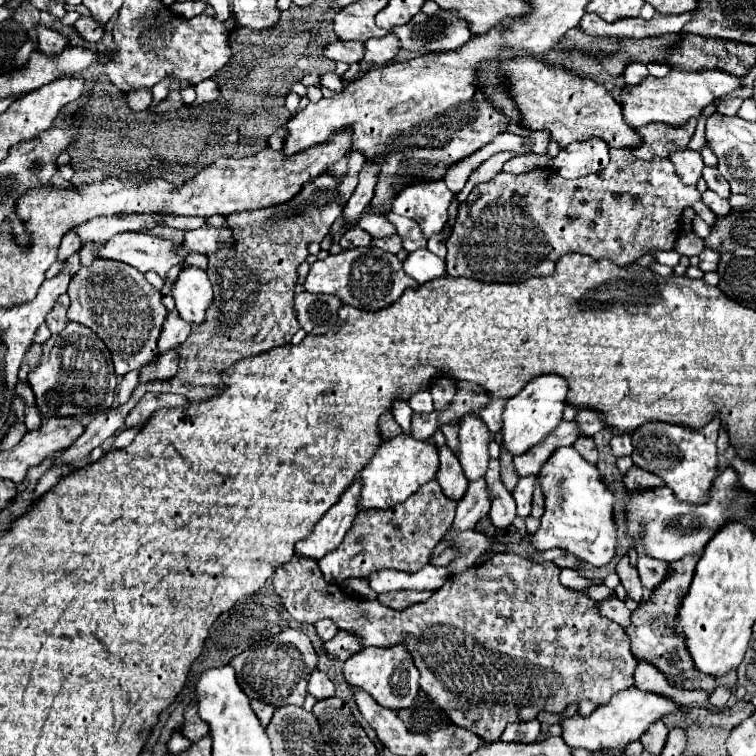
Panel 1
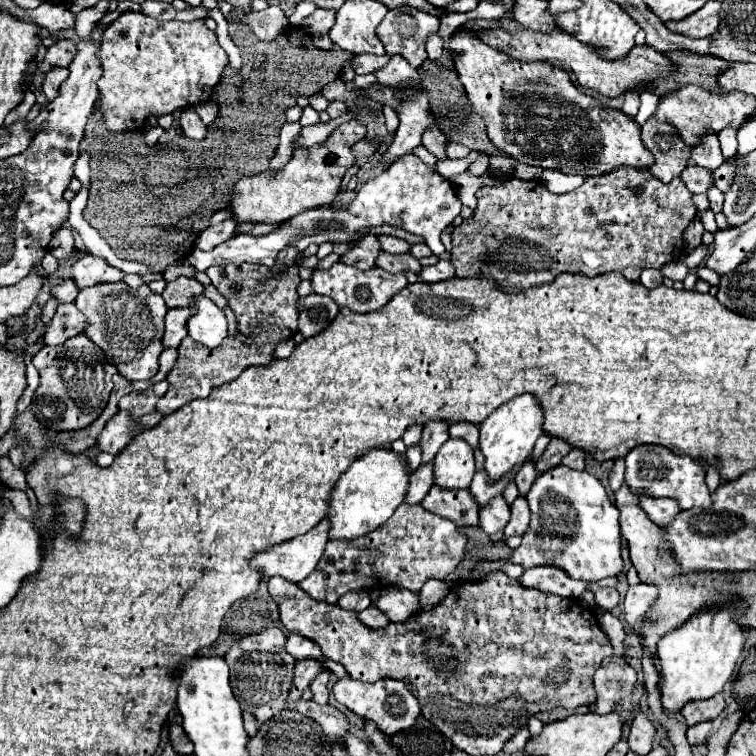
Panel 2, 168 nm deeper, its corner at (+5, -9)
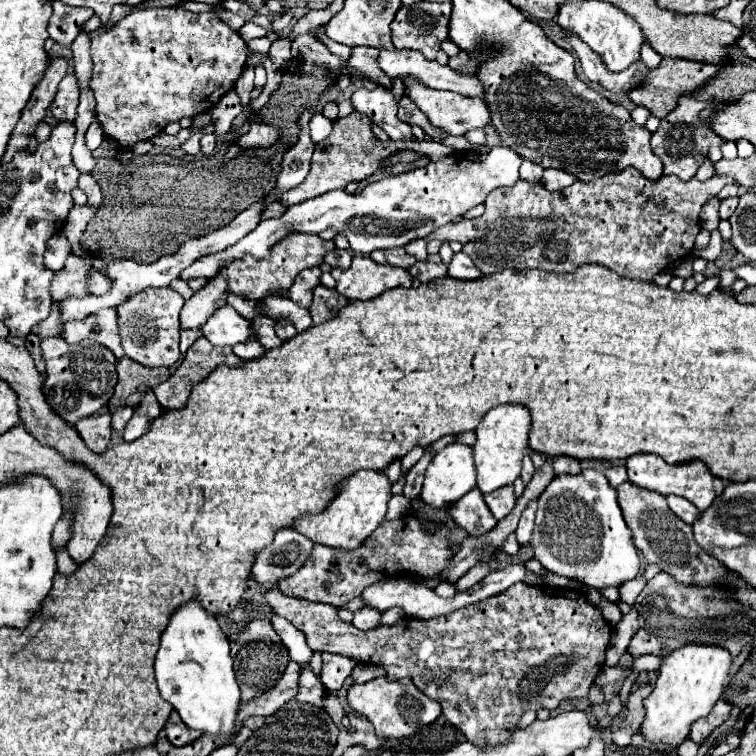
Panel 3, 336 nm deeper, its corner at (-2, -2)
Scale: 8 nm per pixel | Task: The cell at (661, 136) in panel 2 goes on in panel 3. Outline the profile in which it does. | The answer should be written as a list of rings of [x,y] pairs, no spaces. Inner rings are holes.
[[[682,96],[678,106],[666,118],[660,120],[658,130],[652,134],[652,150],[662,160],[664,174],[674,174],[680,180],[694,178],[698,168],[706,160],[708,150],[712,146],[722,146],[726,142],[720,140],[720,136],[716,136],[716,132],[712,132],[712,128],[708,128],[708,124],[700,120],[700,112],[704,108],[708,108],[708,102],[700,102],[692,96]]]

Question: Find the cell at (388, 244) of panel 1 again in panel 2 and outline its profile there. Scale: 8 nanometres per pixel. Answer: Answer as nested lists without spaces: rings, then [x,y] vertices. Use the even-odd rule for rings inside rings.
[[[381,251],[381,255],[377,257],[377,267],[385,269],[389,273],[401,273],[405,269],[409,269],[413,273],[419,273],[421,271],[419,261],[411,253],[405,253],[405,255],[389,255],[389,253]]]

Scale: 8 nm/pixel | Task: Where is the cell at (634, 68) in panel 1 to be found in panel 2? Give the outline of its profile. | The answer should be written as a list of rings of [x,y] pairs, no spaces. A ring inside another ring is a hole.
[[[629,91],[625,93],[625,105],[623,105],[623,113],[635,117],[637,115],[637,109],[639,109],[639,91]]]

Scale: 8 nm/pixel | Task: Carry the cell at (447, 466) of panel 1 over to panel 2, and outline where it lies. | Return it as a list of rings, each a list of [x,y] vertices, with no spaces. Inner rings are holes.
[[[433,485],[423,499],[423,507],[439,517],[453,521],[457,527],[479,525],[479,507],[467,489],[445,491]]]

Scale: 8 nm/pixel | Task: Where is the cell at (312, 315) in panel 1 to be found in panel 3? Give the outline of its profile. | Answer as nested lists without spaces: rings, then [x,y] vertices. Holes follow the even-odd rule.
[[[320,284],[314,290],[314,300],[310,304],[310,314],[312,314],[314,324],[322,324],[322,322],[334,318],[338,314],[338,310],[346,304],[348,304],[348,300],[344,296],[340,296],[336,290],[330,290]]]

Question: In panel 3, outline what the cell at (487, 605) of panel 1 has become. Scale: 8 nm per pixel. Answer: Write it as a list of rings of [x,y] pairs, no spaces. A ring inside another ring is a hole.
[[[522,582],[510,586],[502,594],[432,620],[404,618],[396,626],[378,626],[368,632],[342,622],[334,606],[284,596],[278,586],[264,594],[264,602],[274,614],[292,622],[306,636],[312,650],[344,654],[360,662],[382,666],[386,668],[388,678],[412,678],[426,696],[438,700],[446,720],[476,746],[504,744],[510,728],[518,724],[522,712],[526,710],[554,710],[564,700],[586,696],[590,684],[604,666],[604,654],[612,636],[612,626],[582,592],[526,586]]]

